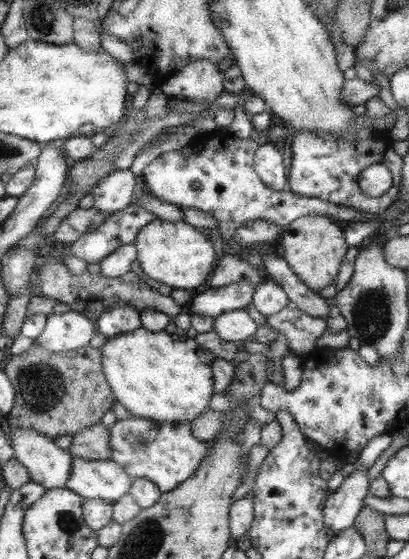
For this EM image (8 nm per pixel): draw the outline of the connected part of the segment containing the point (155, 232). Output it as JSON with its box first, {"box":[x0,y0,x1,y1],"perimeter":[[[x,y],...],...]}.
{"box":[136,218,218,291],"perimeter":[[[157,218],[141,230],[136,245],[139,250],[138,262],[145,274],[172,289],[191,288],[193,291],[193,288],[201,286],[214,272],[215,260],[218,260],[209,237],[185,221]]]}

